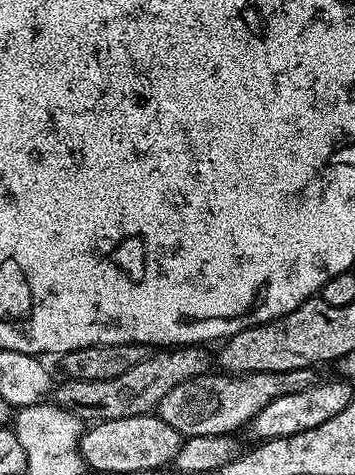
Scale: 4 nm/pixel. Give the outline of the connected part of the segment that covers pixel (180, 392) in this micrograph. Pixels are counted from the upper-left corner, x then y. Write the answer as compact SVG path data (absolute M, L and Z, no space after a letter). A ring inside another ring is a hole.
M301 368L287 372L243 372L241 374L223 374L211 371L209 376L197 376L180 382L180 386L168 390L164 398L160 398L156 415L168 422L172 430L176 430L183 438L187 436L229 436L237 433L251 423L254 417L268 406L268 402L276 402L276 398L284 398L284 394L296 394L300 390L313 388L316 383L314 368Z

